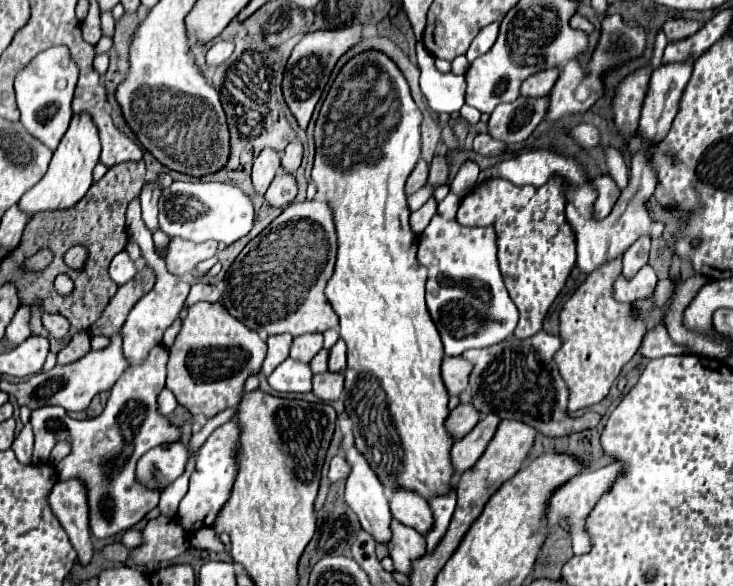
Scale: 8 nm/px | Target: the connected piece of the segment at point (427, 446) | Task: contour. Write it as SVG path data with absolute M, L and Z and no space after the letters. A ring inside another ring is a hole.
M375 50L365 52L353 58L347 66L355 66L355 70L361 70L367 64L385 70L389 78L393 72L393 88L397 90L397 96L401 100L401 122L397 130L390 133L389 142L385 142L380 151L377 150L379 158L369 158L369 162L363 162L353 170L329 166L329 162L325 162L324 154L317 154L316 151L311 176L317 184L317 194L321 194L321 198L325 198L333 208L339 238L335 274L327 282L325 296L341 320L339 334L347 344L345 410L353 422L355 448L365 456L385 488L405 488L417 492L425 500L431 500L435 496L449 494L455 470L449 456L453 438L445 428L445 420L449 416L449 394L441 380L443 344L425 306L425 280L428 279L428 270L417 262L417 236L411 232L409 226L405 196L405 182L421 154L421 110L413 102L409 84L405 82L403 74L385 54Z

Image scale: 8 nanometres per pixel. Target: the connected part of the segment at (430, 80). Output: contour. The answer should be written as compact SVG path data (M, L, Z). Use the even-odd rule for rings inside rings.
M417 44L417 62L421 68L421 92L435 112L459 112L465 104L465 76L453 72L443 74L435 68L433 56L425 46Z

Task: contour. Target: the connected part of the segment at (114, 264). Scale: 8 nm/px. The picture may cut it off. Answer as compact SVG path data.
M121 252L121 254L117 254L117 256L111 260L109 274L111 274L111 278L121 286L121 284L129 282L129 280L137 274L137 266L135 266L135 262L129 258L127 252Z

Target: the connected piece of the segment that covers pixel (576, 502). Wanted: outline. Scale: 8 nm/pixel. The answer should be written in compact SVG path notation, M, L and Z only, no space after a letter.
M613 462L611 466L605 466L601 470L595 470L595 472L583 472L579 474L577 478L569 480L565 486L561 486L561 490L557 490L549 502L549 510L547 510L547 520L551 526L555 526L559 520L569 520L571 524L571 536L573 536L573 552L575 554L585 554L591 550L591 538L585 530L585 520L587 520L587 514L595 508L595 504L599 502L599 498L603 494L607 494L615 480L621 476L621 462Z

